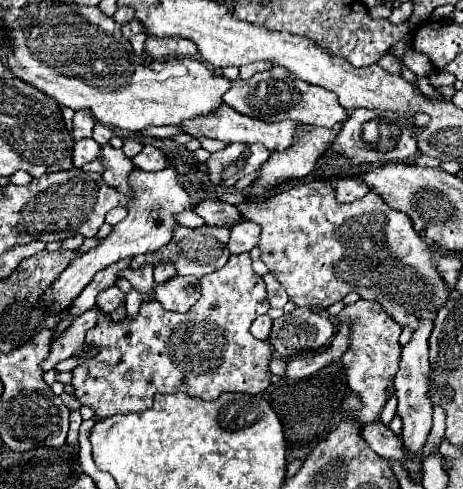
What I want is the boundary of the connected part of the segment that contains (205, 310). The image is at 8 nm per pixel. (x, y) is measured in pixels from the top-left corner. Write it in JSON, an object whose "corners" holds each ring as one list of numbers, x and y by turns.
{"corners":[[248,253,230,255,228,263,201,278,201,295,196,305,188,313,172,313,162,307,162,303,142,303,140,313,134,321,114,323,110,315,102,315,96,327,86,335,86,343,98,345,100,353,92,359,86,359,72,371,72,385,76,397,82,405,94,409,94,413,104,419,116,413,134,413,144,411,146,403,152,405,154,393,186,393,198,399,216,399,224,391,262,393,270,385,268,361,272,357,270,347,256,339,250,333,250,325,258,315,264,315,270,305,266,299,266,285,260,275,252,271,252,261]]}

